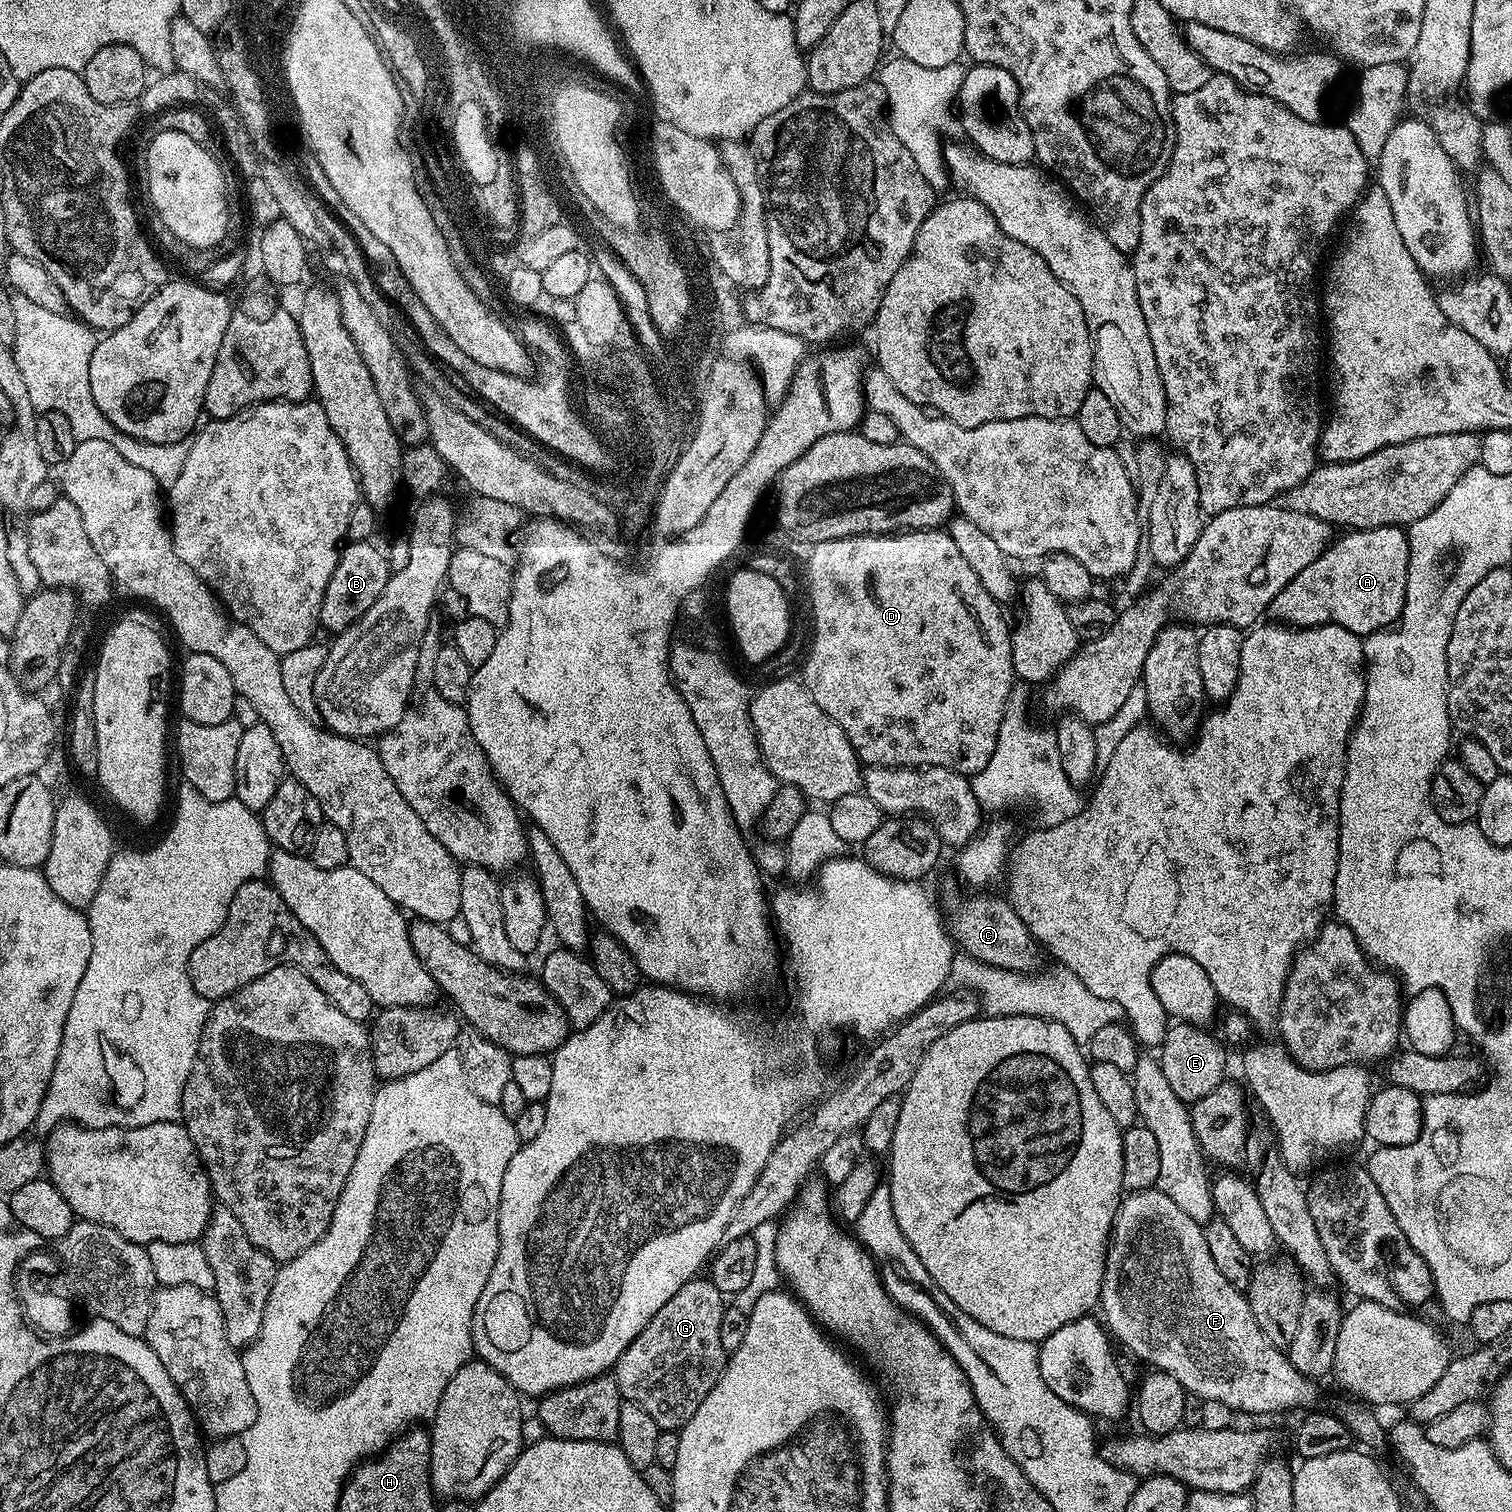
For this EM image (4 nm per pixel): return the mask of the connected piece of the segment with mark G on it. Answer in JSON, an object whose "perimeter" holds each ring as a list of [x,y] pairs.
{"perimeter":[[[693,1278],[687,1280],[682,1286],[682,1290],[678,1290],[678,1294],[674,1294],[674,1298],[670,1298],[670,1302],[666,1302],[666,1306],[662,1306],[662,1310],[658,1310],[658,1314],[654,1314],[654,1318],[650,1318],[650,1322],[644,1327],[642,1334],[638,1334],[638,1338],[634,1338],[634,1342],[630,1342],[630,1346],[626,1346],[622,1358],[618,1358],[614,1369],[616,1385],[618,1386],[621,1397],[629,1404],[642,1406],[642,1410],[646,1410],[646,1414],[650,1414],[650,1418],[654,1418],[654,1422],[662,1430],[679,1430],[684,1427],[686,1422],[690,1422],[690,1418],[694,1418],[694,1410],[698,1410],[698,1406],[702,1406],[702,1398],[706,1398],[706,1394],[710,1394],[710,1390],[714,1390],[718,1378],[724,1372],[726,1353],[721,1343],[721,1323],[726,1307],[726,1297],[724,1293],[719,1292],[712,1285],[711,1279],[700,1279]]]}

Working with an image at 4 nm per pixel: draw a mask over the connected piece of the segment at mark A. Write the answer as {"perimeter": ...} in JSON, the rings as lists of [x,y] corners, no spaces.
{"perimeter":[[[1403,527],[1345,531],[1274,598],[1271,619],[1294,628],[1337,624],[1355,636],[1366,637],[1390,626],[1400,616],[1409,562],[1408,534]]]}

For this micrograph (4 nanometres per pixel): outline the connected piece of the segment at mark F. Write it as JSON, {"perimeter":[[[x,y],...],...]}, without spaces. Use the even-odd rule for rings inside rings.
{"perimeter":[[[1149,1190],[1146,1192],[1129,1192],[1120,1201],[1120,1209],[1116,1211],[1116,1217],[1112,1223],[1112,1235],[1108,1238],[1108,1253],[1104,1263],[1104,1273],[1102,1274],[1102,1290],[1100,1291],[1099,1311],[1104,1311],[1102,1315],[1103,1323],[1107,1331],[1111,1333],[1117,1341],[1121,1340],[1125,1344],[1127,1351],[1131,1353],[1137,1361],[1152,1364],[1155,1371],[1170,1374],[1170,1378],[1178,1378],[1182,1382],[1185,1392],[1193,1396],[1201,1396],[1202,1399],[1213,1399],[1222,1402],[1223,1405],[1232,1408],[1233,1413],[1249,1412],[1252,1416],[1260,1416],[1263,1412],[1284,1412],[1287,1408],[1304,1408],[1300,1410],[1312,1410],[1317,1407],[1316,1399],[1320,1392],[1316,1389],[1317,1381],[1310,1376],[1304,1376],[1288,1361],[1285,1349],[1275,1348],[1258,1330],[1258,1322],[1254,1322],[1254,1314],[1248,1305],[1248,1297],[1243,1291],[1230,1282],[1226,1282],[1224,1275],[1218,1271],[1218,1266],[1214,1262],[1214,1257],[1210,1254],[1210,1246],[1206,1246],[1203,1227],[1190,1218],[1190,1214],[1185,1214],[1181,1208],[1174,1206],[1166,1194],[1159,1190]]]}

